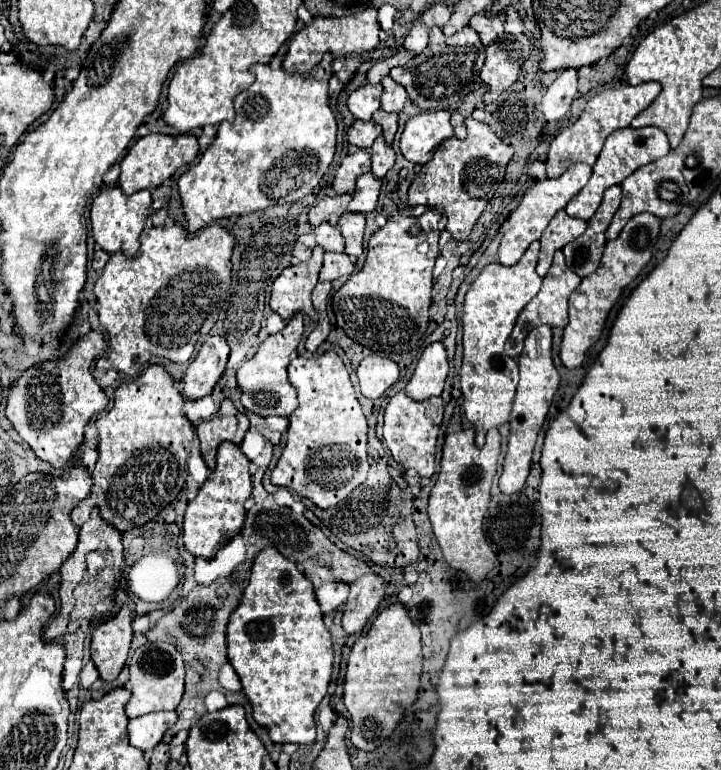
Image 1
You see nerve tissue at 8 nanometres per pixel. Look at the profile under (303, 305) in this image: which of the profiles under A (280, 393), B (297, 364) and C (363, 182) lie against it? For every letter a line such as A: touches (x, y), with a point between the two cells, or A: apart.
A: touches (295, 314)
B: apart
C: apart

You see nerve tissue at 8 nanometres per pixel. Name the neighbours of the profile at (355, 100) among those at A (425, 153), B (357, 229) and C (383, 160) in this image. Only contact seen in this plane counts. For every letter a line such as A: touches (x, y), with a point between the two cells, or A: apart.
A: apart
B: apart
C: apart

